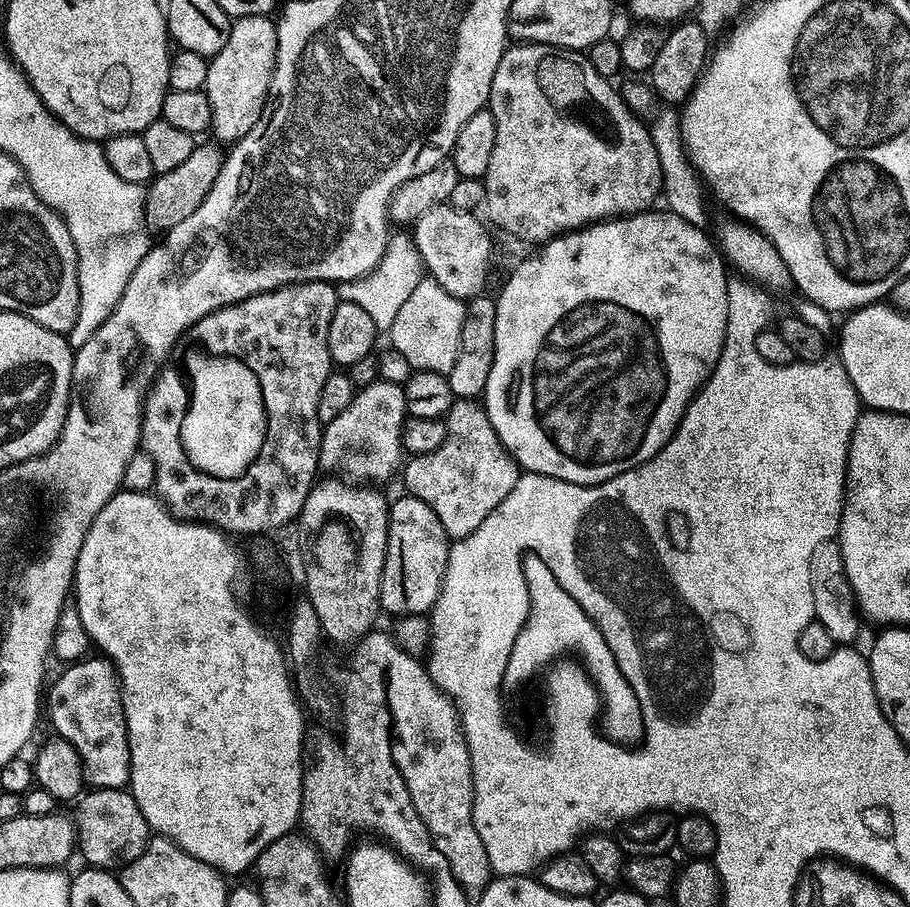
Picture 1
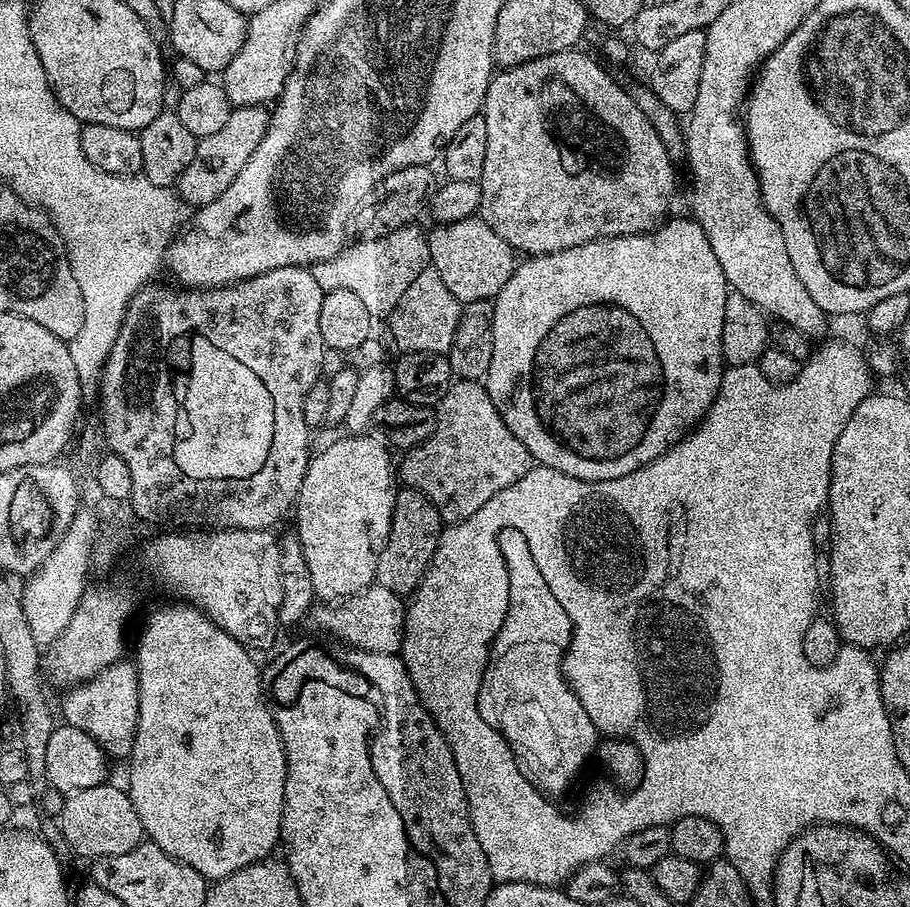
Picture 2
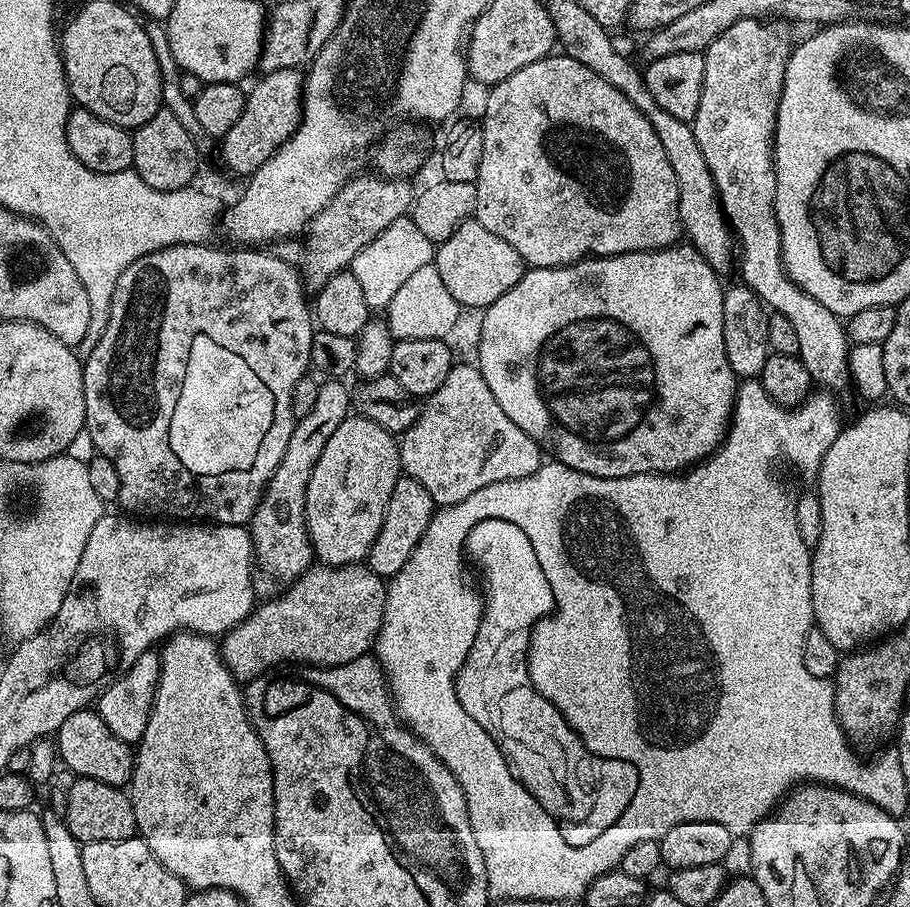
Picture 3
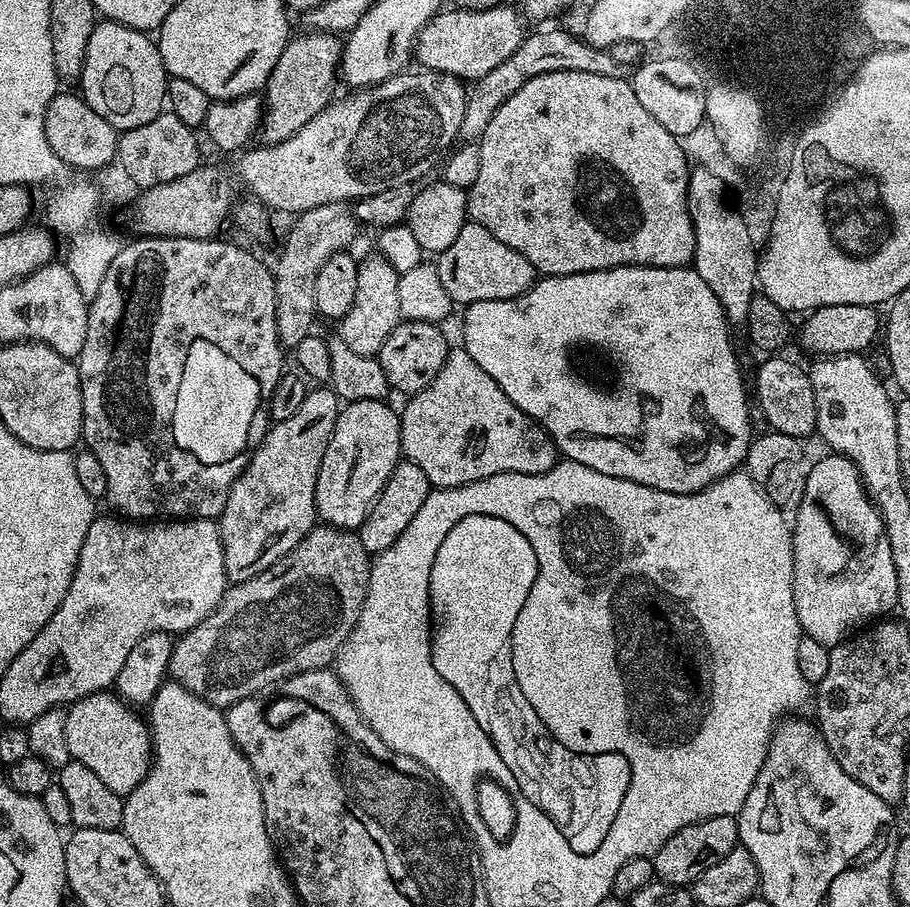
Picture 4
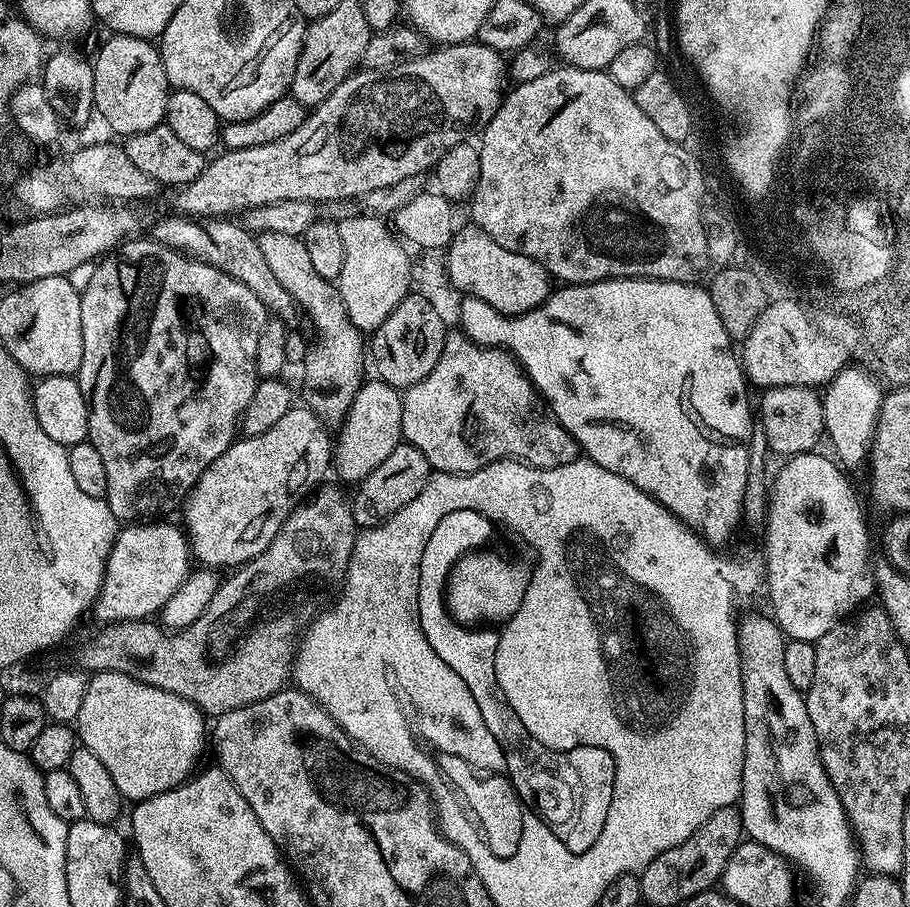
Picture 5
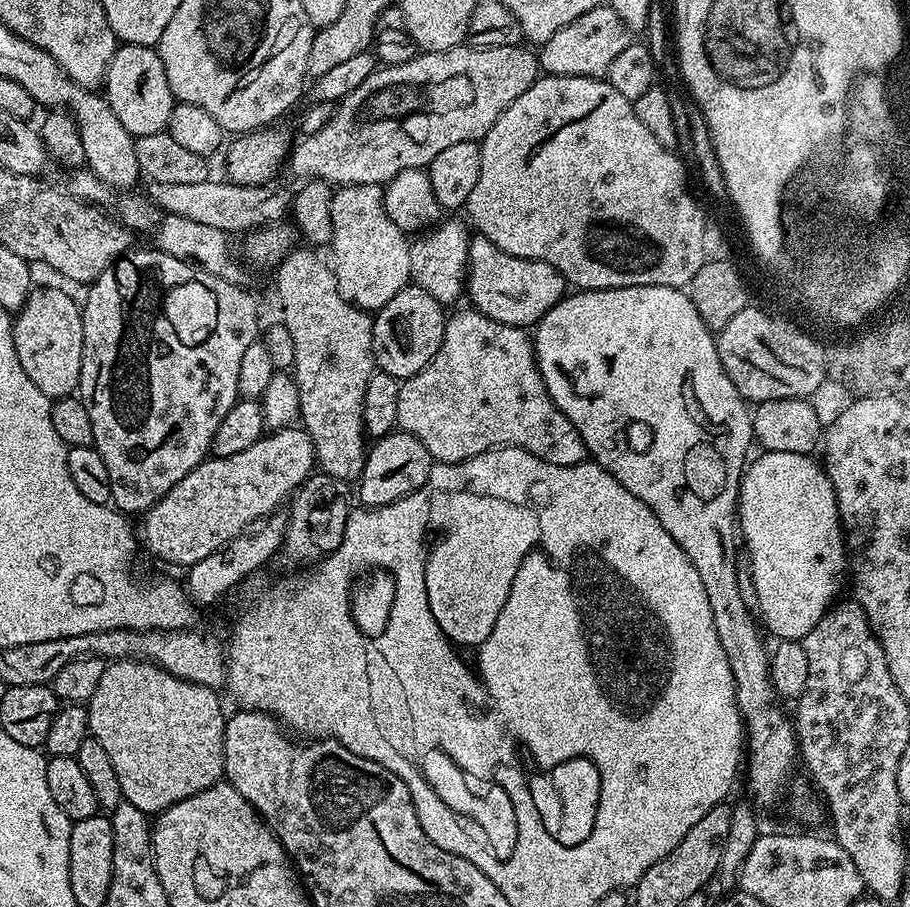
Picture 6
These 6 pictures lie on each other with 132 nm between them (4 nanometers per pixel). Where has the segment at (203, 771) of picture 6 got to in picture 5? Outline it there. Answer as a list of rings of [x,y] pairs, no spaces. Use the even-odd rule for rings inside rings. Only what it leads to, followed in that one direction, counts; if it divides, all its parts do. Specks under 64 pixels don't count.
[[[97,672],[86,686],[86,698],[82,698],[82,707],[78,709],[74,721],[74,731],[82,747],[90,750],[90,754],[96,755],[98,762],[106,766],[110,778],[114,778],[114,786],[118,786],[125,801],[139,802],[177,788],[197,771],[196,763],[204,752],[204,740],[206,744],[204,723],[204,713],[190,702],[178,698],[178,694],[146,686],[126,674]]]

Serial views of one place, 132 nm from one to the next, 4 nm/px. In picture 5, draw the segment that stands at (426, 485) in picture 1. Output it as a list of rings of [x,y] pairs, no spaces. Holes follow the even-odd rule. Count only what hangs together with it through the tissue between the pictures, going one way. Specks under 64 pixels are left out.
[[[452,330],[444,337],[442,354],[438,354],[438,362],[434,362],[434,370],[426,378],[422,378],[414,386],[403,389],[402,392],[402,437],[407,443],[414,445],[422,454],[426,454],[426,462],[437,473],[451,472],[454,476],[466,476],[469,472],[477,472],[499,460],[509,458],[529,464],[531,468],[553,468],[566,466],[566,462],[574,462],[581,455],[580,445],[556,420],[556,417],[546,411],[542,397],[529,380],[524,369],[517,364],[514,356],[500,348],[484,348],[469,340],[463,332]]]

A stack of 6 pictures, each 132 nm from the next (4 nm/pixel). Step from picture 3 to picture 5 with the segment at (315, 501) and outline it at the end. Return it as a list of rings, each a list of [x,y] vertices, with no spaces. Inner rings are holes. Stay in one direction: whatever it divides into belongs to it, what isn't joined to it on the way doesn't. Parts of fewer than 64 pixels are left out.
[[[379,378],[369,379],[361,384],[350,410],[338,425],[338,431],[340,433],[335,433],[334,436],[334,472],[337,472],[349,486],[355,486],[361,480],[365,480],[402,443],[401,389],[392,388],[385,380]]]

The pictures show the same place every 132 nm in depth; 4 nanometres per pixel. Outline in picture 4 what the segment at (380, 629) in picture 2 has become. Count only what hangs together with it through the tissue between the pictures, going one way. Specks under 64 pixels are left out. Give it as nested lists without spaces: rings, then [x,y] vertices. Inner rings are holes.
[[[313,526],[308,533],[290,550],[281,560],[274,562],[266,570],[262,570],[254,578],[250,578],[241,584],[233,583],[225,591],[220,600],[220,605],[210,613],[198,626],[194,626],[190,631],[183,633],[175,641],[172,649],[172,657],[168,663],[168,676],[175,683],[182,685],[186,690],[193,692],[198,698],[202,698],[207,704],[213,704],[218,709],[227,710],[239,700],[245,700],[251,696],[259,696],[267,693],[267,688],[279,685],[292,676],[297,676],[303,672],[318,672],[327,669],[336,659],[337,652],[346,642],[346,638],[354,630],[354,626],[360,617],[360,611],[364,605],[364,599],[368,593],[368,583],[370,582],[370,570],[372,569],[372,560],[370,554],[362,546],[359,535],[355,531],[342,528],[333,528],[331,526]]]

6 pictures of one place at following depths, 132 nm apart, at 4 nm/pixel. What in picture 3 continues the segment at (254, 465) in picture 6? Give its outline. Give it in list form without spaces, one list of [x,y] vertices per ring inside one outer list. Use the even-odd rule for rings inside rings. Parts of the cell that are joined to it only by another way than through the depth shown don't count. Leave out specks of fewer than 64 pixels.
[[[328,378],[320,384],[318,402],[314,402],[306,418],[296,420],[291,425],[290,435],[279,453],[280,465],[268,483],[264,485],[264,497],[250,521],[252,550],[255,563],[280,586],[294,583],[306,569],[313,567],[314,553],[306,530],[306,486],[314,466],[322,454],[322,446],[330,442],[330,434],[342,426],[353,407],[353,393],[340,378]]]

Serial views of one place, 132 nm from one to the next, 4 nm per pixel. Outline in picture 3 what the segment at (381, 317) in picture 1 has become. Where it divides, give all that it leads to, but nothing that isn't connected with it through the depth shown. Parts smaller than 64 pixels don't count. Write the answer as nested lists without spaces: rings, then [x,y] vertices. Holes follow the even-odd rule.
[[[410,216],[395,219],[353,258],[350,265],[350,270],[362,285],[368,306],[374,310],[385,309],[404,281],[419,268],[433,263],[435,249],[433,242],[424,236]]]

